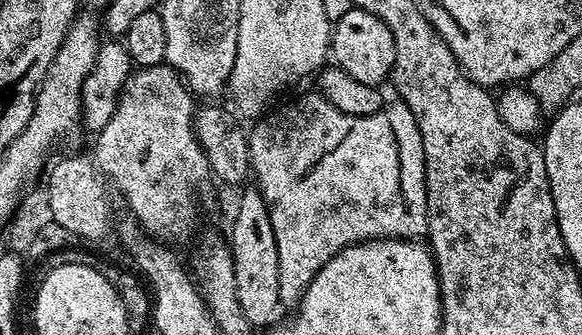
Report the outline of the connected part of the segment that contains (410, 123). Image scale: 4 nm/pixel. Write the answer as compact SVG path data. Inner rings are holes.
M311 91L303 97L296 98L295 101L288 102L287 105L279 104L273 111L267 112L253 122L254 130L251 128L248 133L250 168L253 180L258 180L256 188L262 194L268 209L268 219L272 221L272 235L276 235L276 255L280 263L278 300L283 306L297 306L302 300L304 291L312 283L312 279L316 279L320 267L324 267L324 263L328 263L328 259L335 257L344 247L361 241L375 241L381 237L405 237L407 239L426 237L426 168L424 167L424 147L420 139L420 127L412 111L403 101L395 100L393 104L383 104L382 109L372 115L357 117L340 111L332 103L328 103L321 93Z

